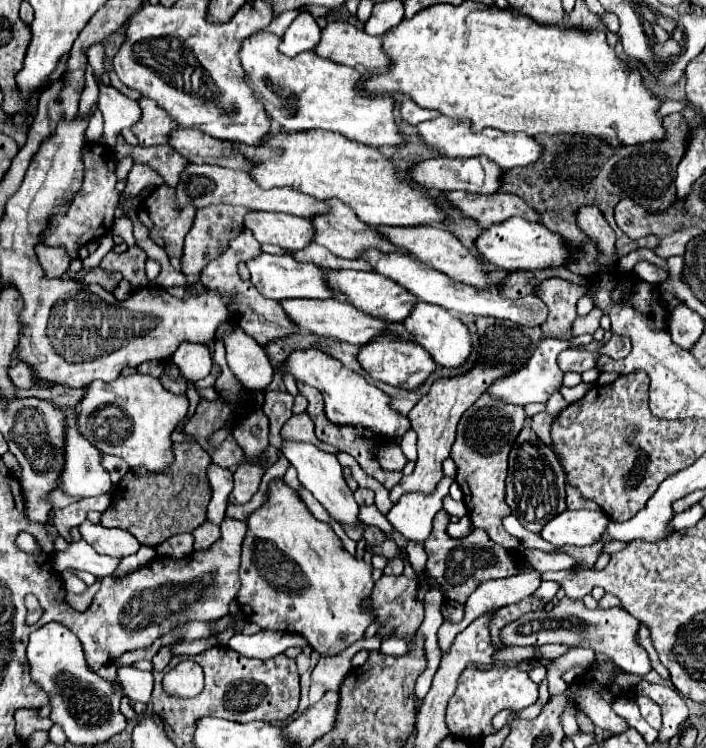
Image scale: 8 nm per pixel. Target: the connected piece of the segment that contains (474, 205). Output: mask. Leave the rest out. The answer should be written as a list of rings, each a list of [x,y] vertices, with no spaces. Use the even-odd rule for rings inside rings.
[[[445,192],[447,202],[451,202],[465,218],[475,220],[481,228],[503,222],[513,216],[525,220],[537,220],[537,212],[527,206],[527,202],[515,194],[469,194],[469,192]]]

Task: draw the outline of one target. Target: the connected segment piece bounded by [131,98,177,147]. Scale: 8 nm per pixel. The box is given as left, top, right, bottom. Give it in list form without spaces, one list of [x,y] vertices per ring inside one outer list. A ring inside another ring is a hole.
[[[139,98],[139,108],[141,108],[141,120],[131,127],[131,131],[137,137],[139,145],[144,147],[167,144],[169,136],[175,126],[163,110],[151,100],[151,98]]]

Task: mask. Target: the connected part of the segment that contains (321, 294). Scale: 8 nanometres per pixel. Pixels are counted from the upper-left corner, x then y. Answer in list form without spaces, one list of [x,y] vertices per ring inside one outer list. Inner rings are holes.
[[[261,254],[259,258],[253,258],[247,262],[247,268],[251,272],[251,284],[259,290],[261,296],[271,300],[283,300],[283,298],[331,298],[335,296],[323,282],[323,268],[309,264],[309,262],[297,262],[291,256],[273,256],[273,254]]]

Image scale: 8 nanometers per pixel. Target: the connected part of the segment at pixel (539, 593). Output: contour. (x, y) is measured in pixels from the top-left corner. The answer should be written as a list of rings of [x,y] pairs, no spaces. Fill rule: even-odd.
[[[542,581],[541,586],[531,596],[539,602],[551,602],[555,598],[557,590],[559,590],[559,582]]]

